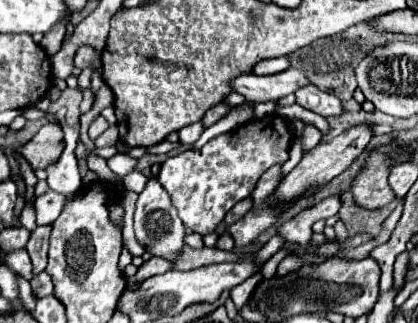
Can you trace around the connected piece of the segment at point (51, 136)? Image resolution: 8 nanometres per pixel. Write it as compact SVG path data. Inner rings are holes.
M46 123L32 139L22 147L22 155L30 161L32 169L44 169L56 161L64 149L64 131L60 123Z

